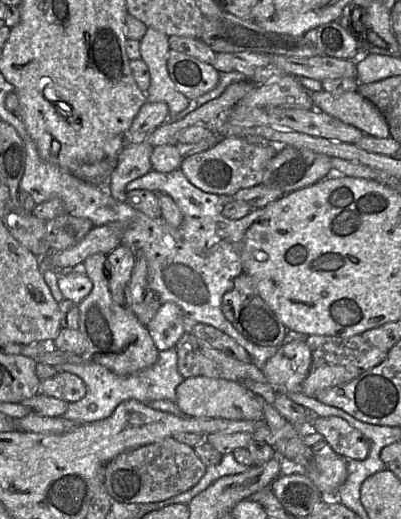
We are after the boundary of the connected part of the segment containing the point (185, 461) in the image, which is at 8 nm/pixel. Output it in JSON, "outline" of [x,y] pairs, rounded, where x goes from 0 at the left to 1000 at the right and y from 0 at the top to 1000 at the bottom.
{"outline":[[[416,842],[292,877],[259,902],[257,933],[287,965],[387,969],[476,942],[509,917],[514,902],[479,861]]]}

